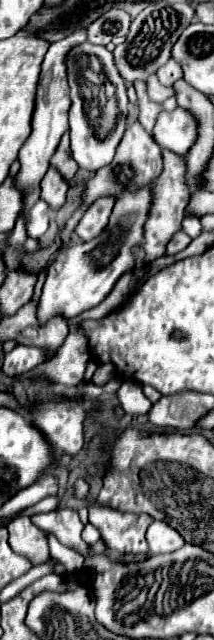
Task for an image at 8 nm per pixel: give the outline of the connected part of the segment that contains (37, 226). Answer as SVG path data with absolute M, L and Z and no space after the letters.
M42 199L30 209L30 213L26 217L26 221L28 221L26 223L28 225L28 237L40 239L46 233L48 223L50 223L50 211L52 209L48 209L48 203L42 201Z

